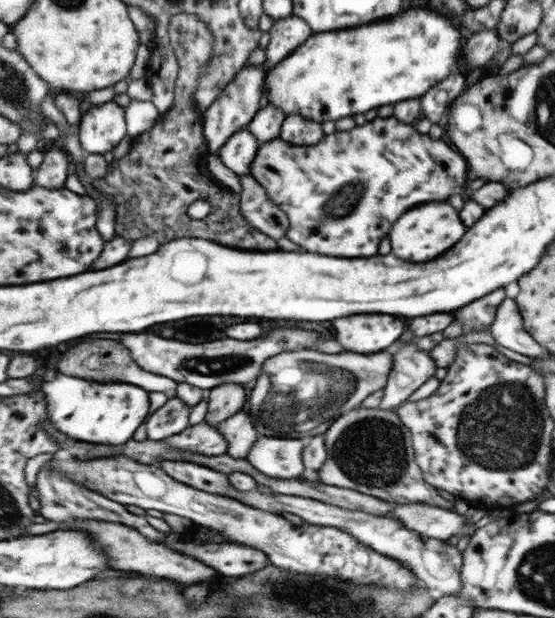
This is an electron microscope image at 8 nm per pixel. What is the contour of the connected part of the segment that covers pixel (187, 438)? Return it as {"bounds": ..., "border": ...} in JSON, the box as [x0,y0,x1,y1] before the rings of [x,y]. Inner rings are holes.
{"bounds":[168,423,230,456],"border":[[[208,423],[191,426],[180,435],[168,439],[170,449],[183,450],[205,456],[229,454],[230,441],[225,435]]]}

